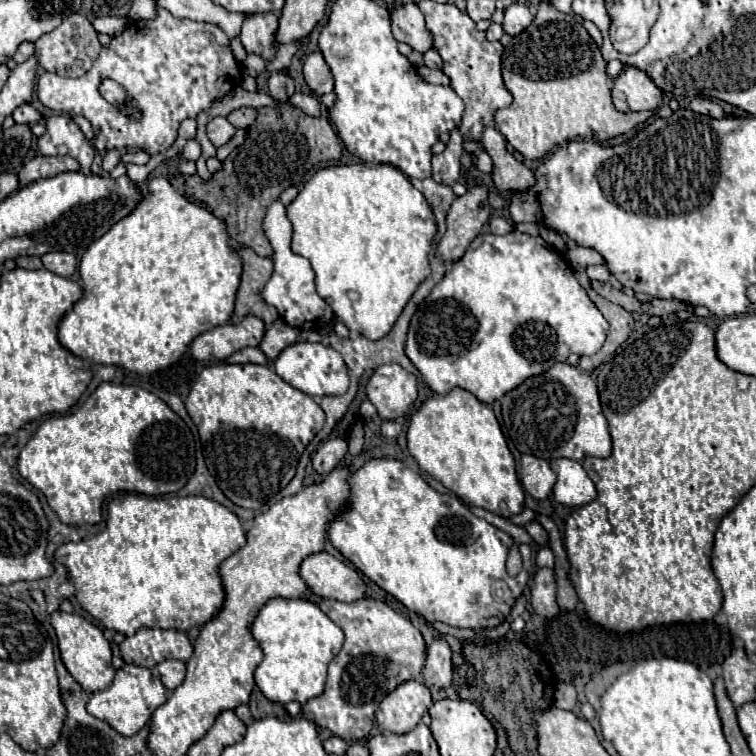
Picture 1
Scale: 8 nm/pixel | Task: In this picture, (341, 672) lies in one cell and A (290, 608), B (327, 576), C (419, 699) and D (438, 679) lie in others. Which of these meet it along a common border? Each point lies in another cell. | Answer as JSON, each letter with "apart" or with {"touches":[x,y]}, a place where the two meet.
{"A":{"touches":[334,656]},"B":{"touches":[342,600]},"C":{"touches":[388,694]},"D":{"touches":[424,661]}}

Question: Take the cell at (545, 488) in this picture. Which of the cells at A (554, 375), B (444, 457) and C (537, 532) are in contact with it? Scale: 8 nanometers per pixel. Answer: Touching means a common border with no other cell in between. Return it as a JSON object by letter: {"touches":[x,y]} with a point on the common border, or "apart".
{"A":{"touches":[536,456]},"B":{"touches":[519,480]},"C":"apart"}

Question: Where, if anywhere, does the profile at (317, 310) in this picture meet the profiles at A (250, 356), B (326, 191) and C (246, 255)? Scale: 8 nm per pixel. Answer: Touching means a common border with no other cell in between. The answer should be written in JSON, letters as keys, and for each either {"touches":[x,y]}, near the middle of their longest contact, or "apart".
{"A":"apart","B":{"touches":[310,264]},"C":{"touches":[265,285]}}

